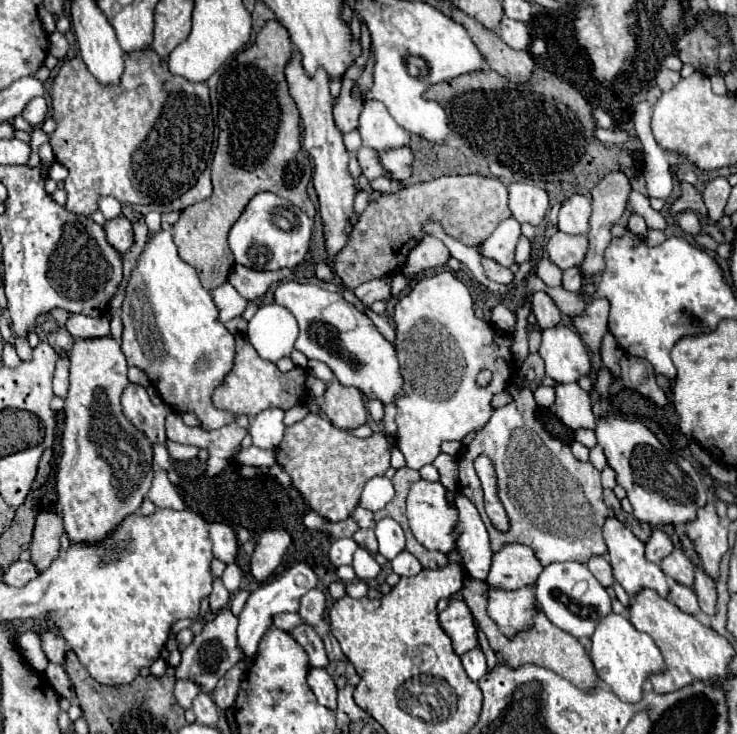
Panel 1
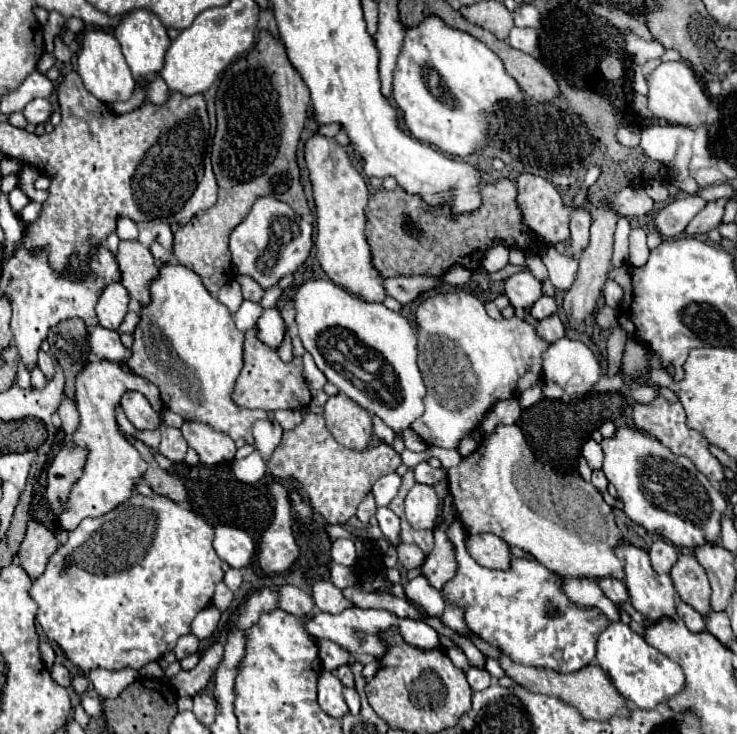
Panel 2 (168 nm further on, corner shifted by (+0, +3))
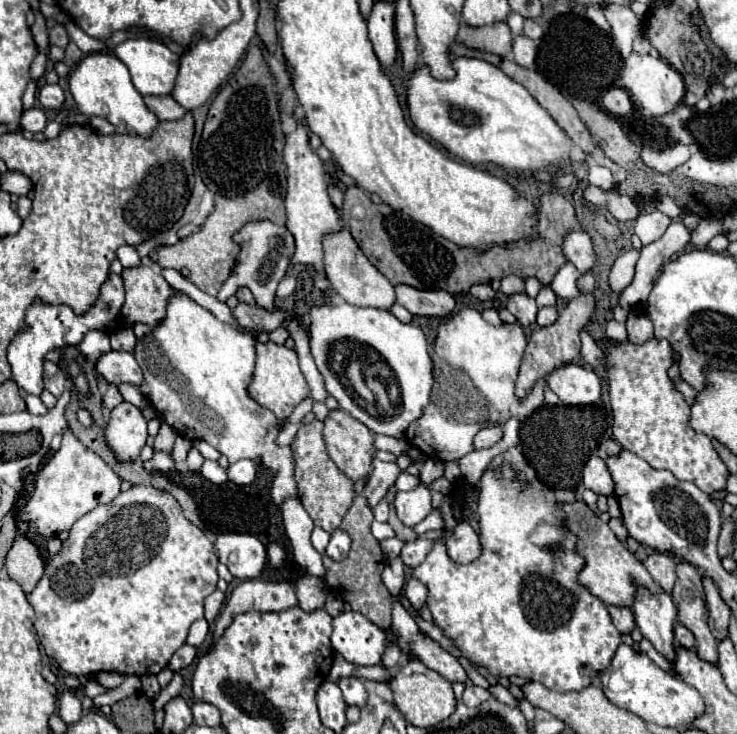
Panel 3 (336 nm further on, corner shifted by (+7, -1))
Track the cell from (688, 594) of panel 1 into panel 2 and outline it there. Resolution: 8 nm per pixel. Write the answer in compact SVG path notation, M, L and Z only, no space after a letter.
M677 597L677 615L685 621L685 625L691 629L691 631L703 631L705 629L705 621L703 617L691 607L691 605L685 605L679 597Z

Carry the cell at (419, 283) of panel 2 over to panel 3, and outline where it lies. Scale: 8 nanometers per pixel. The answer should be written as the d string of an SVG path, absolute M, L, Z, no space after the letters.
M408 285L396 287L396 299L404 305L412 315L430 317L430 319L444 319L452 313L456 301L446 291L420 291Z

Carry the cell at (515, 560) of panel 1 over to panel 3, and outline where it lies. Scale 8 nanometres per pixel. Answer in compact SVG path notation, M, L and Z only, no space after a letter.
M466 521L456 525L448 537L444 537L444 531L428 531L426 537L432 541L444 541L446 553L454 563L470 563L480 555L478 533Z

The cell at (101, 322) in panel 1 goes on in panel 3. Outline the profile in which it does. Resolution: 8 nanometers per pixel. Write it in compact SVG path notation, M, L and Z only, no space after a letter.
M110 351L104 353L98 363L96 363L96 371L110 383L130 383L134 387L140 387L144 381L142 369L136 363L132 353L120 353L120 351Z

